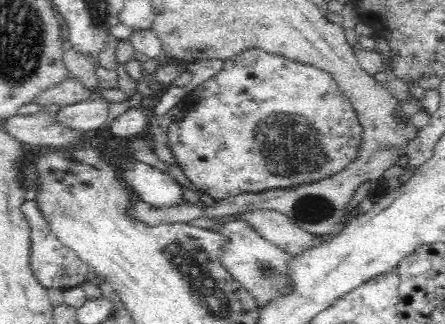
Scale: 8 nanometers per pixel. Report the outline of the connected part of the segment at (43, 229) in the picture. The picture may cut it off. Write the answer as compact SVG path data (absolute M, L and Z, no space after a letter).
M27 198L19 208L21 208L21 213L29 224L29 265L39 283L44 288L55 288L66 292L70 288L81 286L83 282L87 281L86 274L89 267L77 257L71 248L63 245L49 231L49 226L45 224L37 204L31 198Z

